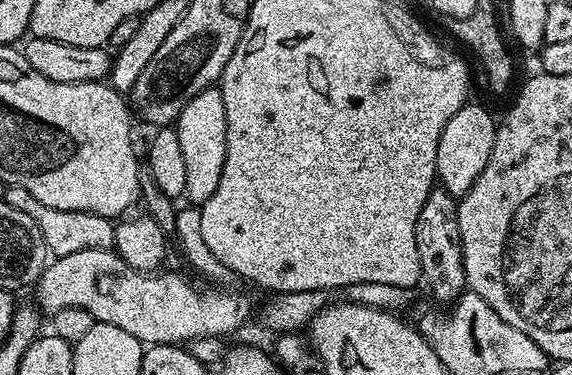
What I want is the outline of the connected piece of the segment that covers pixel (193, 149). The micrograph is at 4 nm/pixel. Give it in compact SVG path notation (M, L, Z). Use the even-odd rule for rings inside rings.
M213 87L194 95L186 107L177 115L174 128L178 135L178 143L182 143L182 151L186 157L186 187L184 197L192 203L202 203L218 191L218 179L222 179L222 163L226 163L226 123L224 122L224 104L219 88Z

